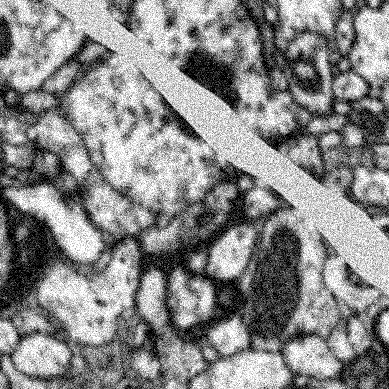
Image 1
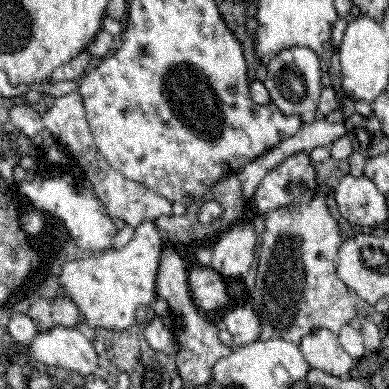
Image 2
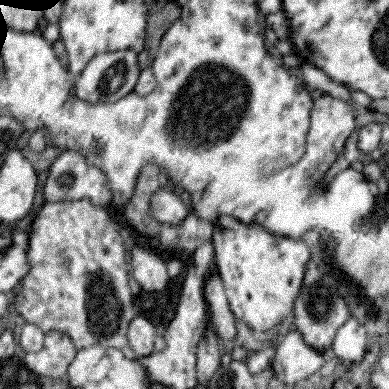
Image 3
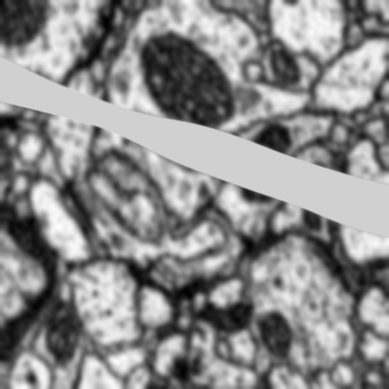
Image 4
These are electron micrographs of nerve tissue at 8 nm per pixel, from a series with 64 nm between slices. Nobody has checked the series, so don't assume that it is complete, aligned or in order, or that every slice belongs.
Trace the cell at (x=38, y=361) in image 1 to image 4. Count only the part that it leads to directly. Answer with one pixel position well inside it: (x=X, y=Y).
(x=95, y=383)

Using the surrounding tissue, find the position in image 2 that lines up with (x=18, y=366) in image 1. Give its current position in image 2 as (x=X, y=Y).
(x=34, y=350)

